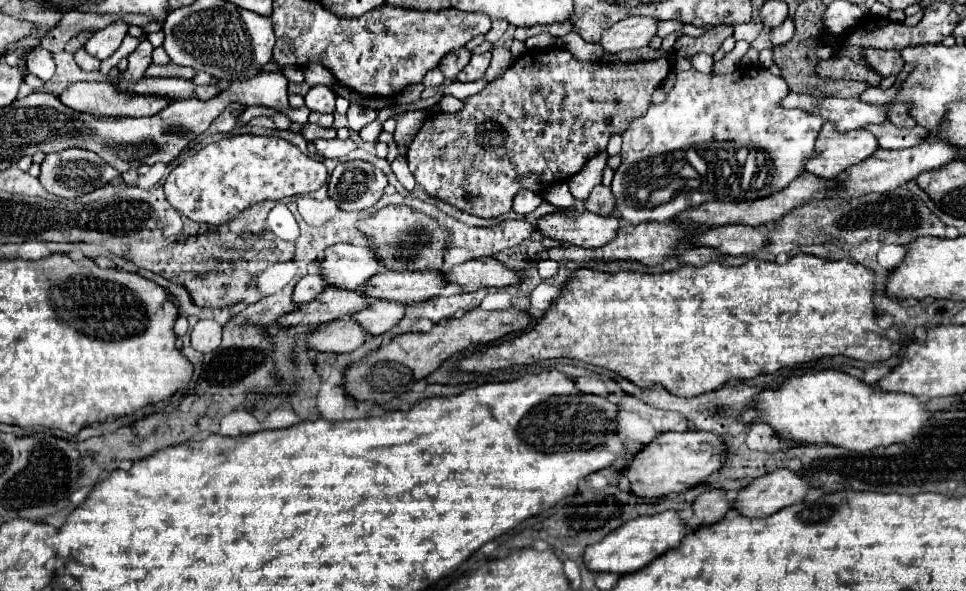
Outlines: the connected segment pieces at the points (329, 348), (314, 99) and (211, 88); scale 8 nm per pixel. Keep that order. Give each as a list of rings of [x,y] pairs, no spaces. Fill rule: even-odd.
[[[343,318],[315,326],[307,338],[307,348],[311,352],[349,354],[355,348],[359,348],[367,338],[369,336],[361,332],[361,326],[355,320]]]
[[[313,86],[305,96],[305,106],[313,112],[335,112],[335,92],[327,86]]]
[[[207,84],[207,86],[195,86],[195,92],[191,94],[191,98],[199,98],[199,100],[211,100],[219,94],[219,86],[215,84]]]

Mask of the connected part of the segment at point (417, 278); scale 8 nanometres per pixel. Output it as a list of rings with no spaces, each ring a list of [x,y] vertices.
[[[377,272],[363,284],[363,296],[397,302],[401,306],[425,302],[445,286],[441,272]]]

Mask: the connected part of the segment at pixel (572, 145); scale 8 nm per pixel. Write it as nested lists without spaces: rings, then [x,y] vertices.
[[[545,48],[545,50],[529,50],[527,54],[519,56],[499,78],[495,78],[493,82],[487,84],[487,88],[475,96],[469,96],[463,100],[463,108],[457,112],[457,114],[433,114],[425,120],[425,124],[421,126],[419,134],[415,136],[415,140],[411,142],[409,146],[409,152],[407,152],[407,160],[409,160],[409,170],[413,172],[415,180],[425,188],[425,192],[429,196],[435,196],[435,198],[441,198],[449,204],[453,204],[455,208],[463,210],[463,212],[469,212],[469,214],[475,214],[475,216],[481,216],[481,218],[497,218],[499,214],[505,214],[511,210],[511,202],[513,202],[513,196],[527,188],[531,192],[545,192],[545,188],[549,188],[549,184],[555,184],[557,180],[565,182],[569,180],[569,176],[577,174],[585,162],[589,158],[593,158],[595,154],[599,154],[601,150],[607,148],[607,142],[613,134],[621,134],[627,130],[627,126],[631,124],[631,120],[639,118],[651,104],[651,96],[653,92],[661,86],[661,82],[665,80],[665,76],[669,74],[669,62],[665,58],[659,58],[659,60],[641,60],[641,62],[581,62],[577,60],[569,50],[565,48]]]

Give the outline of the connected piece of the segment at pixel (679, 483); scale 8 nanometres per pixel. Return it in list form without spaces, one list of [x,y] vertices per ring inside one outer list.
[[[665,432],[653,442],[645,444],[633,460],[627,462],[623,474],[631,484],[631,492],[641,498],[667,496],[671,492],[685,492],[711,474],[719,472],[725,462],[725,444],[717,434],[711,432]]]

